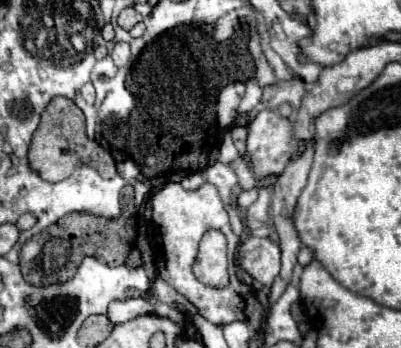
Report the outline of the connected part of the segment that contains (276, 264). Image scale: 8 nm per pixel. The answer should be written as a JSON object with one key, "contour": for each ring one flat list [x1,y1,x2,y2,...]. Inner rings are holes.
{"contour":[[250,237,240,245,240,265,260,283,272,287,272,281,280,273,280,247,270,237]]}

